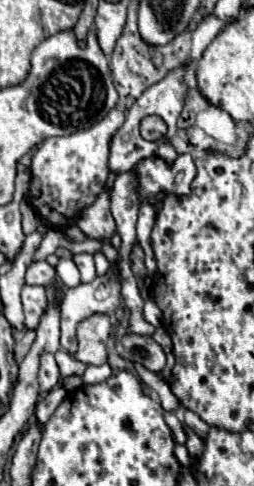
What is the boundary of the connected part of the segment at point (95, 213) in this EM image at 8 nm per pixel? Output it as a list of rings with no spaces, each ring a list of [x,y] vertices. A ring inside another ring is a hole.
[[[115,174],[109,176],[107,180],[107,186],[105,190],[97,196],[97,200],[93,202],[93,206],[87,206],[81,214],[77,214],[75,218],[75,224],[85,232],[87,238],[93,238],[93,240],[99,240],[103,244],[103,254],[105,258],[109,260],[111,268],[115,266],[117,262],[117,248],[111,244],[111,238],[117,230],[115,222],[113,222],[113,216],[109,212],[109,196],[107,196],[107,188],[111,186],[111,182],[115,180]]]

